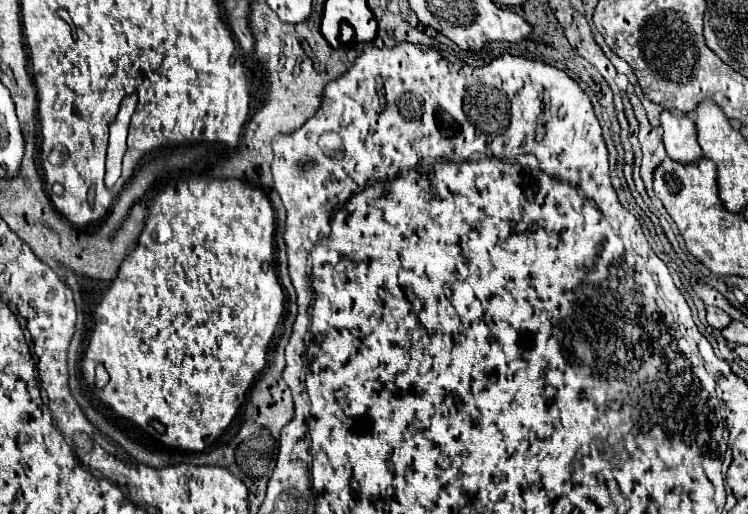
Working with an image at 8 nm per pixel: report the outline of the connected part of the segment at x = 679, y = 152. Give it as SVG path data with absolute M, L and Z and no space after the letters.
M664 111L660 123L664 129L664 147L670 159L690 165L704 157L696 139L696 127L692 119L688 119L686 115L676 117L670 111Z

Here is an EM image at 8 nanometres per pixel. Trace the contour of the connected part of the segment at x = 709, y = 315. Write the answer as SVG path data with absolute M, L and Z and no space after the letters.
M706 307L706 321L714 329L724 329L732 319L722 309L718 309L718 307Z

